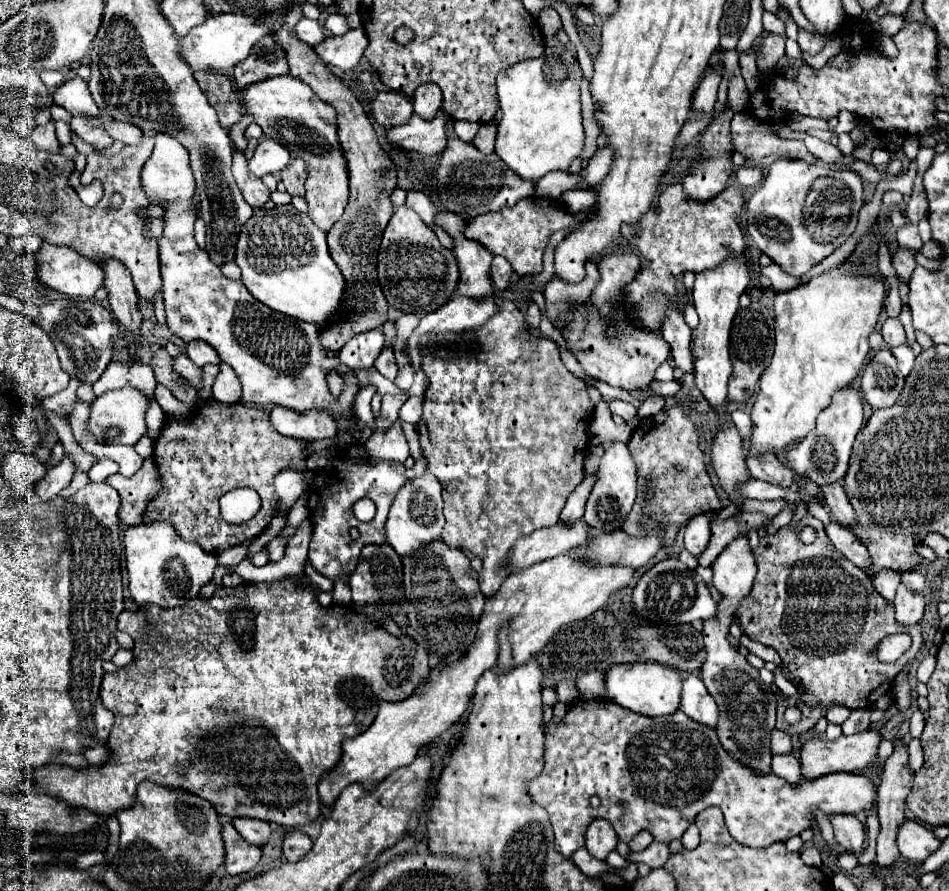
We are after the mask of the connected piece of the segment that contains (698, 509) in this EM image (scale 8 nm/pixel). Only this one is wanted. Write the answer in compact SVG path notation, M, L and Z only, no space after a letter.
M677 403L653 417L643 419L629 439L629 449L637 465L639 485L635 505L621 527L625 533L639 537L665 523L665 541L667 545L673 545L685 521L693 515L721 509L719 495L707 473L705 453L699 449L699 431L689 419L689 405Z

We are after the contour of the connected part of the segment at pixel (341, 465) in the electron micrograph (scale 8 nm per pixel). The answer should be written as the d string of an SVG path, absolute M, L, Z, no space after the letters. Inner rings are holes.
M337 455L333 459L333 465L327 465L315 471L315 477L307 489L309 521L313 525L313 537L309 543L309 561L321 575L325 575L331 581L337 581L337 579L347 581L347 577L351 577L351 573L355 571L363 545L387 543L387 537L385 537L387 513L391 509L391 501L397 497L399 489L407 483L405 471L407 471L405 463L397 463L397 461L371 463L369 457L361 461L353 461L347 455L345 457ZM363 497L371 499L377 505L375 517L367 523L355 519L353 515L353 505ZM351 527L357 527L361 531L359 541L353 541L349 537Z

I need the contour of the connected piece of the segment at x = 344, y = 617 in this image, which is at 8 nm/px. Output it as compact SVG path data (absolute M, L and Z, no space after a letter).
M281 581L281 583L243 583L239 587L225 587L221 585L215 595L209 601L195 599L179 609L159 609L157 605L141 607L137 613L121 613L119 617L119 631L129 633L135 639L135 659L131 665L117 669L115 673L105 673L101 683L101 699L103 705L115 715L115 723L111 729L111 735L107 739L107 745L113 751L113 759L107 761L101 769L89 767L85 771L75 771L67 765L47 765L43 769L35 769L33 779L37 785L41 785L51 795L59 795L61 799L69 799L69 805L73 807L87 807L93 813L99 815L111 815L119 809L125 809L133 805L135 801L135 789L137 783L143 779L151 779L157 785L167 787L181 787L187 789L203 799L207 799L219 815L225 817L255 817L273 821L283 827L305 827L317 819L321 813L321 797L317 793L319 779L325 773L331 773L339 759L341 759L341 745L345 739L353 739L355 735L361 735L375 719L379 701L403 701L407 699L419 683L427 681L429 677L429 665L427 665L427 651L419 647L409 635L393 637L385 629L375 627L365 617L357 615L345 605L331 603L329 607L321 607L315 599L315 595L309 591L307 585L299 585L295 581Z

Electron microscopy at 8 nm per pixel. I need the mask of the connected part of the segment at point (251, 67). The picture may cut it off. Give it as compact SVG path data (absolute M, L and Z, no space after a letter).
M265 35L253 45L249 57L233 67L233 77L239 89L263 81L273 75L287 75L287 59L281 45L273 39L273 35Z

